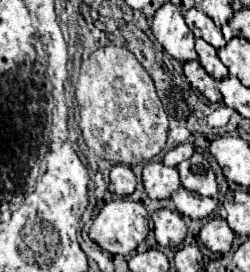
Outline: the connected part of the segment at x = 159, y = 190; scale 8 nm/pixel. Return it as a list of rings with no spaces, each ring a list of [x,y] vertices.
[[[150,161],[142,169],[142,183],[150,199],[168,199],[180,189],[180,175],[174,167],[166,167],[160,161]]]

